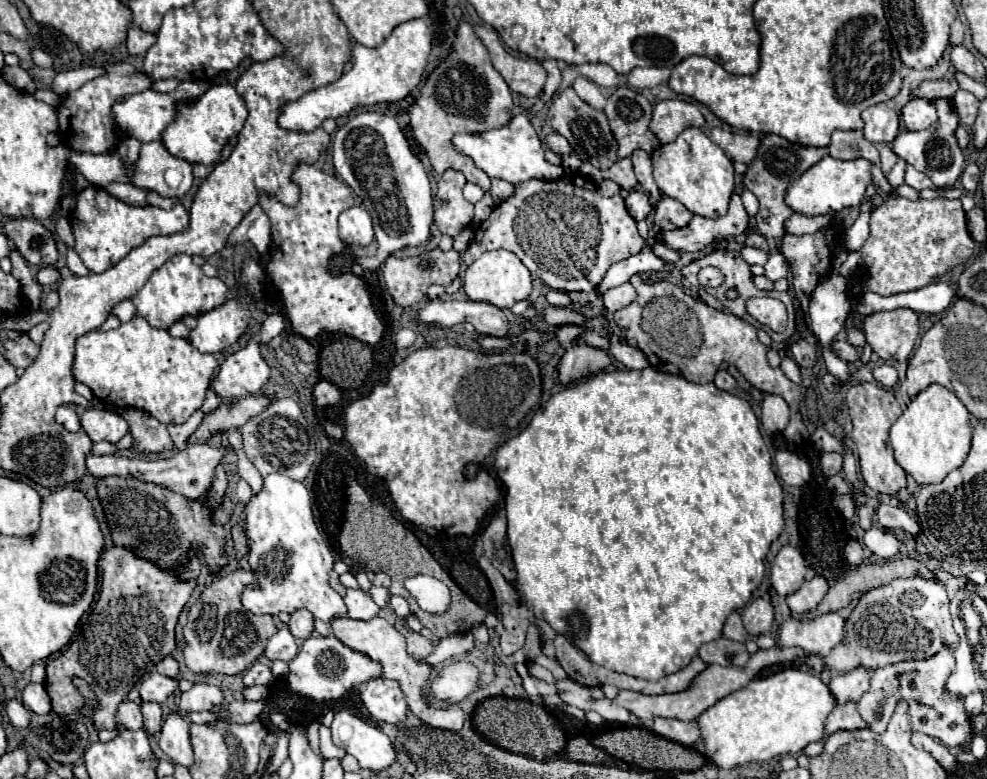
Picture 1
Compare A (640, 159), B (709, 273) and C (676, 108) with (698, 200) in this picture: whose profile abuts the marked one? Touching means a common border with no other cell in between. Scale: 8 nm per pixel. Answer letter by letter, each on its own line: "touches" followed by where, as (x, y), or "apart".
A: touches (653, 175)
B: apart
C: touches (681, 132)

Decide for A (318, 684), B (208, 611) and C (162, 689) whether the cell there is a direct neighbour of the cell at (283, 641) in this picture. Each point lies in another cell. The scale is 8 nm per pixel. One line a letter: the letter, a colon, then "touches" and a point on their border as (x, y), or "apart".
A: touches (296, 654)
B: touches (268, 640)
C: apart

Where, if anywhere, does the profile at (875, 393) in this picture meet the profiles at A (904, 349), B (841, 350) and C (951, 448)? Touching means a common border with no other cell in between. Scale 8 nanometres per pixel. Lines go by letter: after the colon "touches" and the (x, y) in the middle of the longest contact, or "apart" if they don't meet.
A: apart
B: apart
C: touches (891, 445)

